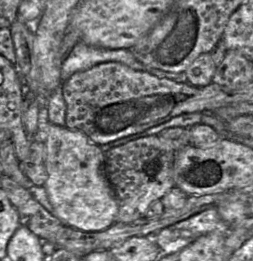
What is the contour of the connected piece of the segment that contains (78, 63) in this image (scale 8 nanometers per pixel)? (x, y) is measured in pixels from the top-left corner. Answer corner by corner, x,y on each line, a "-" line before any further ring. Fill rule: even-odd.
79,40
61,65
61,80
68,80
74,73
85,71
104,62
119,62
134,70
145,71
159,78
178,83
188,83
184,72
174,73
146,66
139,62
130,49
107,49
90,46

